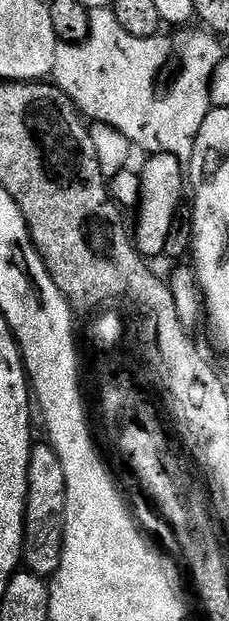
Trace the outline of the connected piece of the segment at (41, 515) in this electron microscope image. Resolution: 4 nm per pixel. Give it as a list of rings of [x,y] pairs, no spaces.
[[[50,443],[32,444],[29,455],[29,479],[27,480],[27,510],[23,524],[23,559],[26,572],[36,573],[38,577],[50,579],[54,577],[57,567],[61,567],[63,554],[63,520],[67,510],[67,488],[65,487],[65,471],[61,471],[61,459]]]

